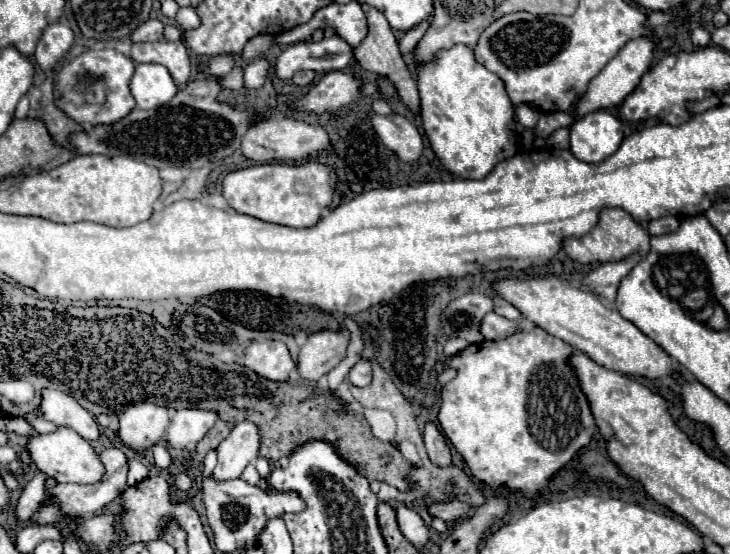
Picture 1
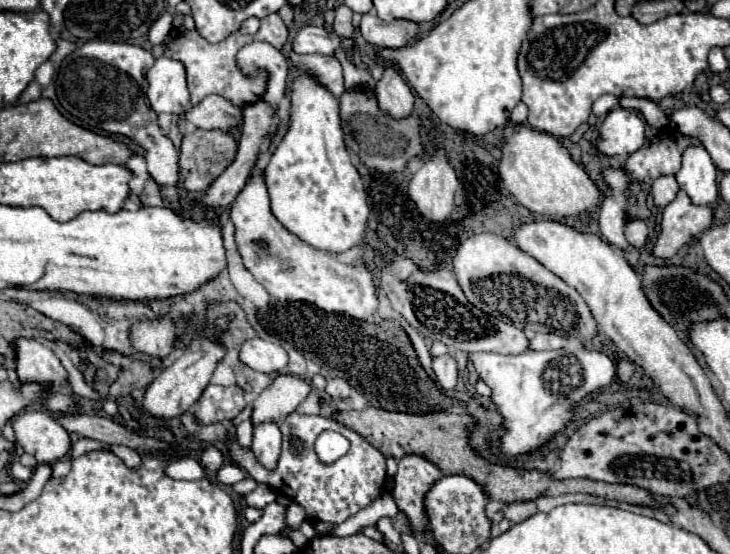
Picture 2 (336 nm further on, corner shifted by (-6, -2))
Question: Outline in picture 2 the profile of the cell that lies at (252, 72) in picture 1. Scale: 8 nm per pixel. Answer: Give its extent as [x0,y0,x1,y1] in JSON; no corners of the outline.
[360,12,418,48]

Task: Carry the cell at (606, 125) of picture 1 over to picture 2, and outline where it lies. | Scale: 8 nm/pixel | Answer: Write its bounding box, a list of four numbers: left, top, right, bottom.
[598,108,646,156]

